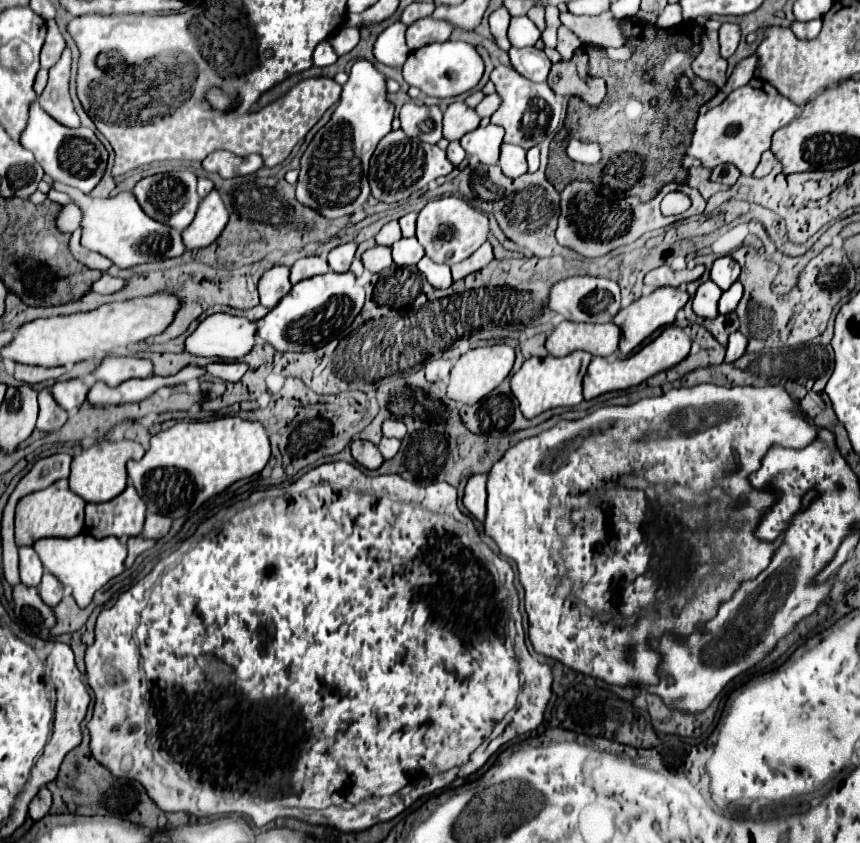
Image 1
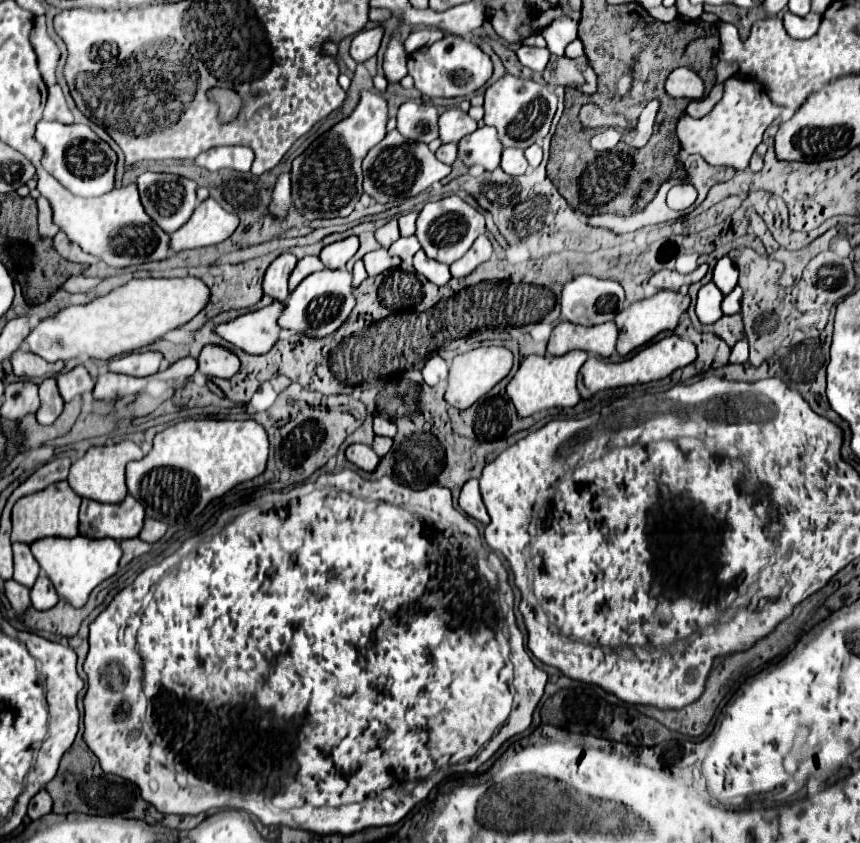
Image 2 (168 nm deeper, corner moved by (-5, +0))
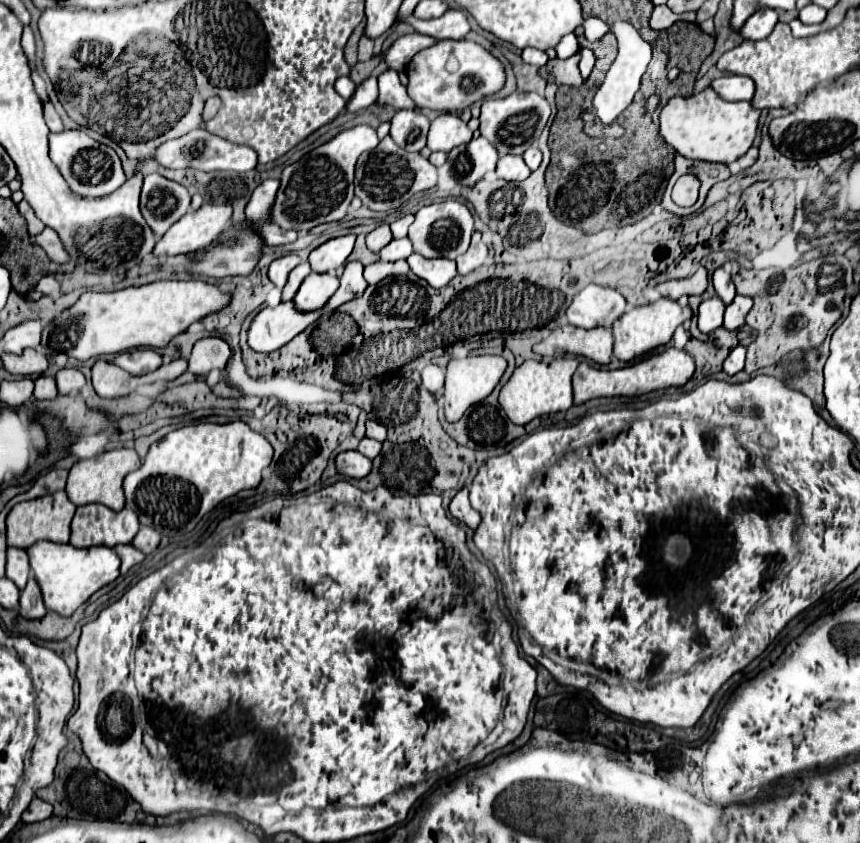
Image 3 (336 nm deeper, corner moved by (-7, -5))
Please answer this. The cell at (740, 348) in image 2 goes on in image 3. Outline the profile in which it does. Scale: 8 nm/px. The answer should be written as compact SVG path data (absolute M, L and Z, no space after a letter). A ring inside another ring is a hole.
M735 347L731 353L729 353L729 357L725 359L725 363L723 363L723 371L727 373L727 375L735 375L735 373L739 373L741 369L743 369L743 365L745 365L745 347Z

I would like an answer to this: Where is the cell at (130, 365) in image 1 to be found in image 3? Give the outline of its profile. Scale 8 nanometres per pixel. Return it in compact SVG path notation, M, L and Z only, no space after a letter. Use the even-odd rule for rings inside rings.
M135 349L135 351L119 353L113 359L113 363L129 371L131 375L145 375L145 373L155 371L163 361L161 361L161 355L155 353L153 349Z

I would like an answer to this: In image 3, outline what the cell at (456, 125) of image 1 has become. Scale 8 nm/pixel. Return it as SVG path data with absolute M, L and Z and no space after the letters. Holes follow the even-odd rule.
M443 113L431 121L429 135L427 135L427 147L431 151L445 151L449 153L453 147L469 143L473 133L469 131L467 123L461 121L455 113Z

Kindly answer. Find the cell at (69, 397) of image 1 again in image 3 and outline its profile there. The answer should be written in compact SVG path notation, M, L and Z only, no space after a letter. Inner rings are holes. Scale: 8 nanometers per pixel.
M61 369L61 371L57 371L55 381L57 381L57 389L61 395L79 393L81 387L85 385L85 377L79 369Z

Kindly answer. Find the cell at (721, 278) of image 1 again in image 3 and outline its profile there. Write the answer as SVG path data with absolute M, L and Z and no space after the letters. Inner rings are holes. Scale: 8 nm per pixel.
M719 267L715 273L713 273L713 287L715 287L715 293L721 297L721 301L725 305L729 305L735 297L735 285L731 281L731 275L727 269Z

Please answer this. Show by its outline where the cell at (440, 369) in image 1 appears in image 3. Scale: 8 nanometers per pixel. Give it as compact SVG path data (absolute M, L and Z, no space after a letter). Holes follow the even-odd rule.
M435 364L427 365L421 372L421 384L428 391L435 393L443 388L444 372Z

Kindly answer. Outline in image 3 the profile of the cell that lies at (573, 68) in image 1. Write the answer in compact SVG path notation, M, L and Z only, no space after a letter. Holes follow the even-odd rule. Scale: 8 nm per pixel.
M575 53L573 57L561 61L561 59L551 59L547 61L547 81L553 81L557 85L571 85L571 87L579 87L583 83L583 77L579 73L579 53Z

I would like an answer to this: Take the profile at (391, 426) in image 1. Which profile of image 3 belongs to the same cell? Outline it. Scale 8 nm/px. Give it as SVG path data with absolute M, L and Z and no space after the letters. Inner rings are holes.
M367 421L365 427L367 427L367 433L365 433L365 435L367 435L369 439L383 441L383 439L387 437L387 429L385 429L381 423L377 423L377 421Z

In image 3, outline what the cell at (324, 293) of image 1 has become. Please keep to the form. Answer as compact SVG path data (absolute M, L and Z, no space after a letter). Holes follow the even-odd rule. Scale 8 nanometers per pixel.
M311 273L299 287L293 301L299 311L315 311L327 303L327 299L337 291L337 287L339 287L337 275Z

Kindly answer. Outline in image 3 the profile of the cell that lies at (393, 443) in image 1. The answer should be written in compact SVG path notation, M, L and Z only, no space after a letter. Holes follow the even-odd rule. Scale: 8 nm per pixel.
M365 437L365 439L361 439L357 451L359 451L361 455L369 457L369 459L375 459L375 457L381 453L381 443L375 441L375 439L367 439L367 437Z

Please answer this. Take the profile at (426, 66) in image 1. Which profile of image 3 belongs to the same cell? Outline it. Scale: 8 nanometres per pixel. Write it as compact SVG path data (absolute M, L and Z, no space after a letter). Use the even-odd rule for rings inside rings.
M443 39L433 47L419 51L407 65L407 93L419 109L427 107L433 111L461 113L475 101L495 95L505 85L505 69L499 59L495 59L487 49L473 41L453 41Z

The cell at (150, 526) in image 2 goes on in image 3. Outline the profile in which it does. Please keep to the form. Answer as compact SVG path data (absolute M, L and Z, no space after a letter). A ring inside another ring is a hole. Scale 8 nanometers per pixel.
M141 527L139 533L137 533L137 537L135 537L135 541L131 541L131 543L133 543L133 547L137 547L137 549L143 551L145 555L149 555L149 553L153 553L153 551L157 549L159 539L161 539L161 535L159 535L155 529L151 529L151 527Z

